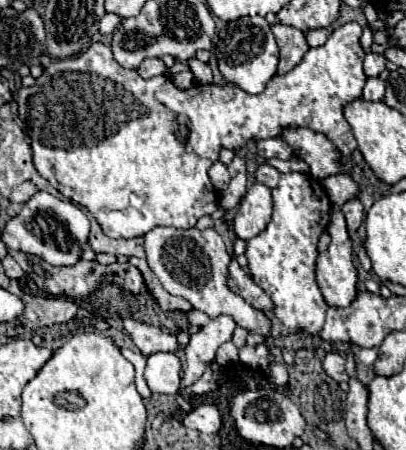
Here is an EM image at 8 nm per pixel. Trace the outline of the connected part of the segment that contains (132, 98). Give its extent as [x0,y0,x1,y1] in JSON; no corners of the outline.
[16,22,366,238]

